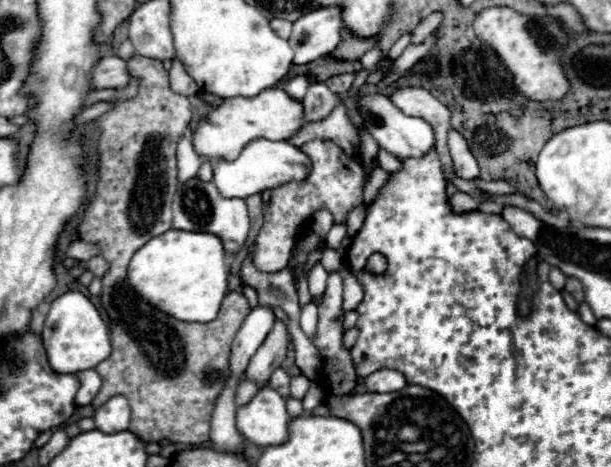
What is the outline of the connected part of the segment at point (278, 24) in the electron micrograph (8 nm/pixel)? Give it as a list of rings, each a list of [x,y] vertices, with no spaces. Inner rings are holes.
[[[274,18],[274,20],[270,22],[270,26],[272,26],[272,30],[274,30],[280,38],[288,40],[288,36],[290,36],[290,32],[292,32],[292,22],[288,22],[288,20],[280,20],[280,18]]]

